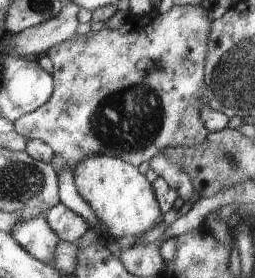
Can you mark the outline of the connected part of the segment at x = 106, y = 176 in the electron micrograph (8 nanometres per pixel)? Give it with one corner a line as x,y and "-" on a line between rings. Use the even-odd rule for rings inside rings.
89,155
81,159
74,170
76,185
84,201
115,240
125,236
139,236
159,222
162,208
155,190
145,174
122,158
109,155

